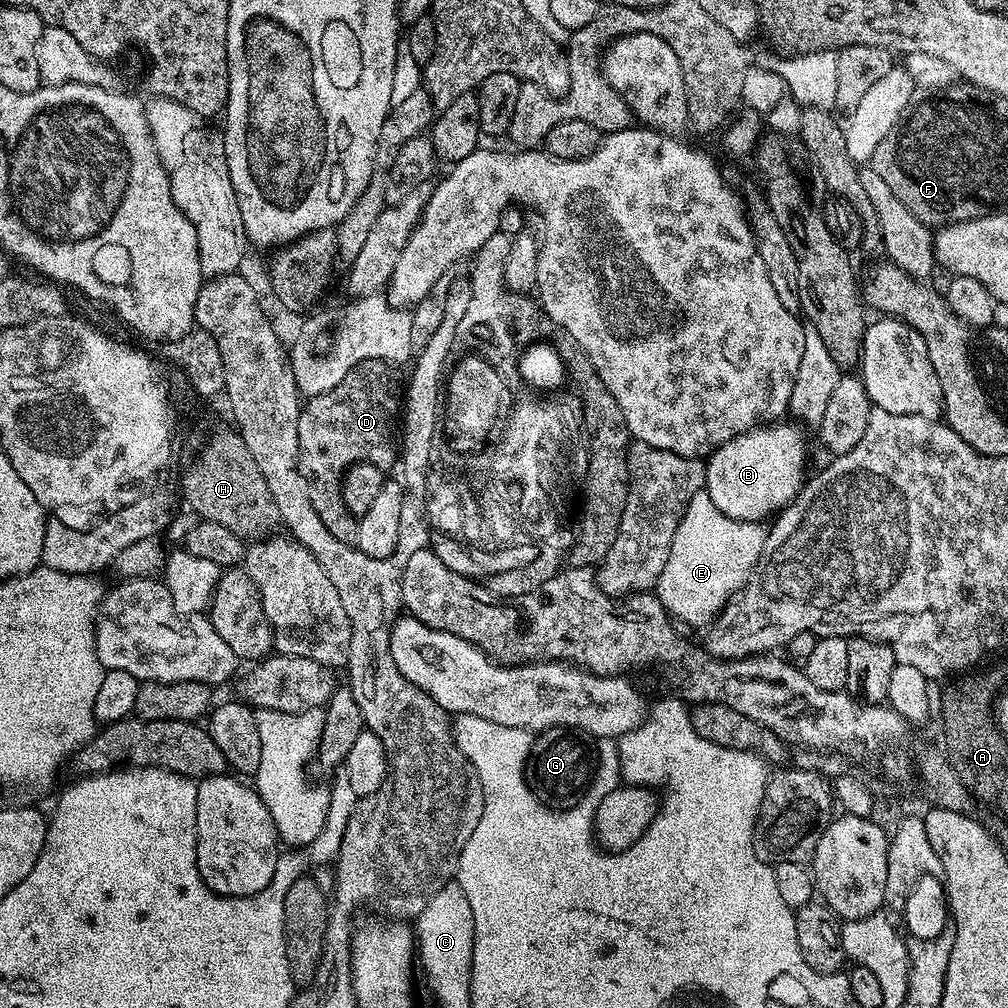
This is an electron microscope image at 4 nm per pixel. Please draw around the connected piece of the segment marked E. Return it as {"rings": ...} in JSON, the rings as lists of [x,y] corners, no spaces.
{"rings":[[[707,490],[694,494],[690,506],[686,506],[686,514],[682,514],[682,522],[678,522],[678,530],[674,530],[670,558],[666,558],[666,566],[662,566],[654,594],[669,617],[688,624],[711,625],[724,611],[724,605],[747,584],[767,537],[763,523],[735,520],[722,514]]]}

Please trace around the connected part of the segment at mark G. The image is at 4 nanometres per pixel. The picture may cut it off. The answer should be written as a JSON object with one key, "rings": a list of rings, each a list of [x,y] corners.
{"rings":[[[547,728],[531,741],[528,760],[524,764],[524,781],[537,799],[547,807],[565,809],[574,806],[582,798],[592,780],[593,767],[594,744],[585,733],[577,732],[575,728]]]}

